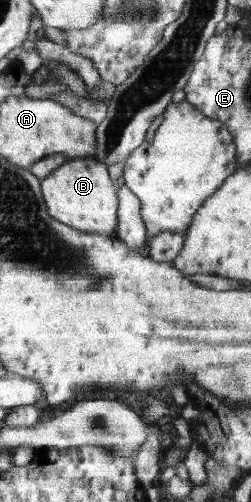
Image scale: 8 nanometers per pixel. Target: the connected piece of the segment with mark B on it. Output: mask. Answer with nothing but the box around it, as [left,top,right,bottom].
[42,157,120,236]

